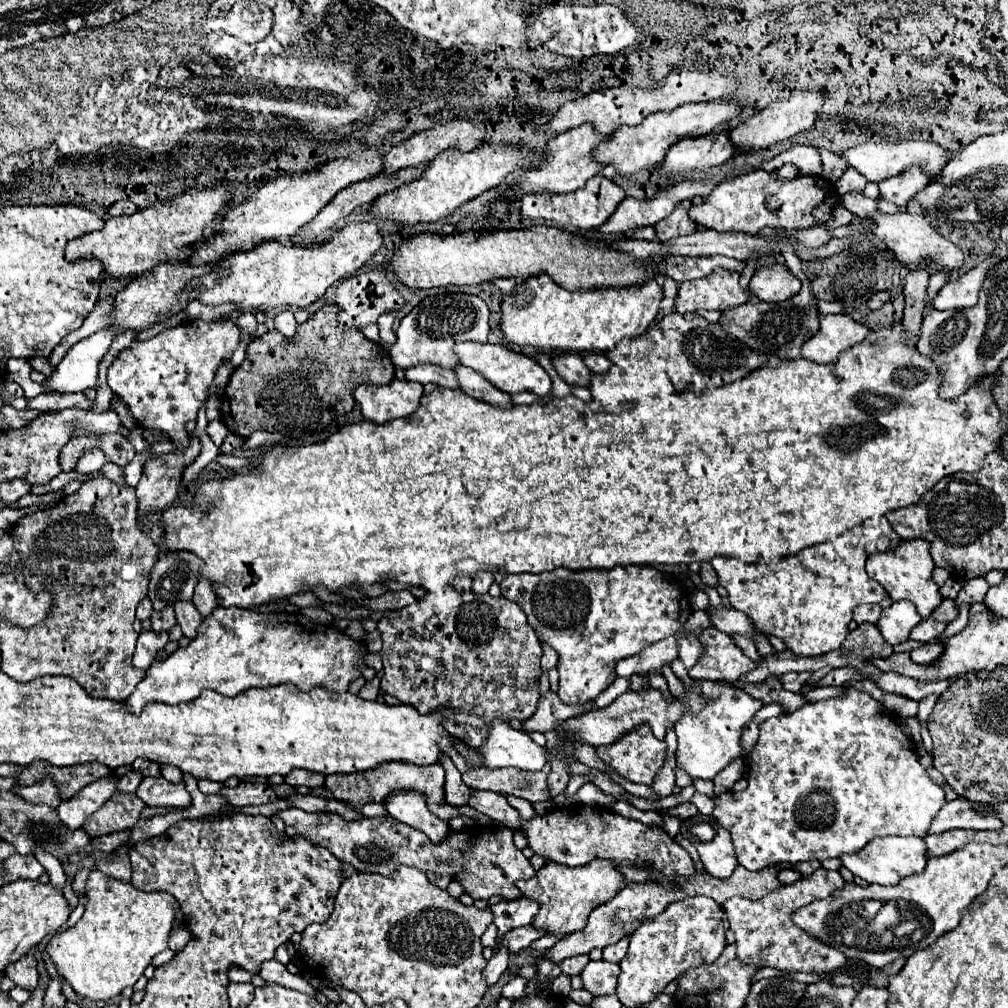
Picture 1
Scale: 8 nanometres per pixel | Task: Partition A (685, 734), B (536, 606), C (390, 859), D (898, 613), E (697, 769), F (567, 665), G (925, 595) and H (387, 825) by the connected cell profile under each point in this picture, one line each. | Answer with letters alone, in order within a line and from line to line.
A E
B F
C H
D
G

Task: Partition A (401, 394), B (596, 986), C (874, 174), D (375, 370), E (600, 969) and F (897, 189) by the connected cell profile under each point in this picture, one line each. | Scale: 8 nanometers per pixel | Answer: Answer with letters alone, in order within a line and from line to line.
A
B E
C
D
F

